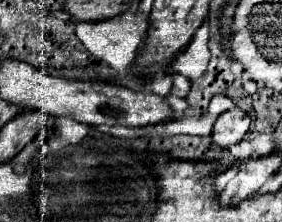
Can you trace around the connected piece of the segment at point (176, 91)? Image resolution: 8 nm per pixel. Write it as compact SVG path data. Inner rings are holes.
M169 73L169 77L171 77L171 81L173 81L171 95L175 95L175 97L187 97L189 87L191 87L189 79L185 79L185 77L179 75L179 73Z

